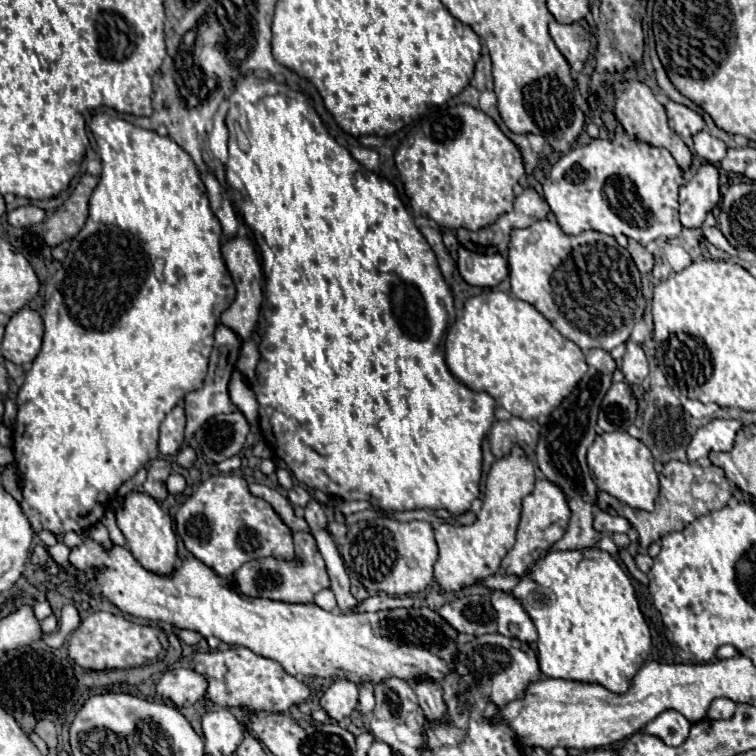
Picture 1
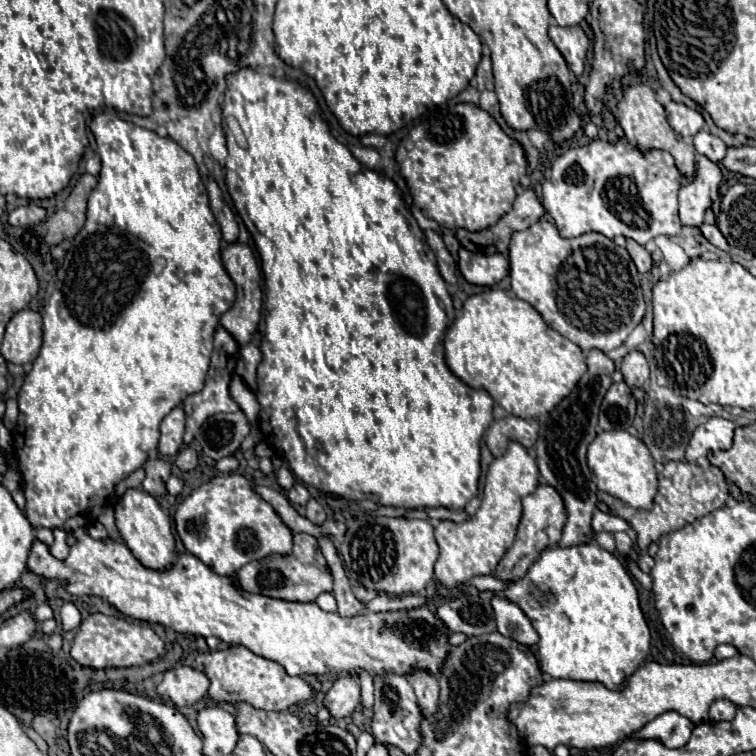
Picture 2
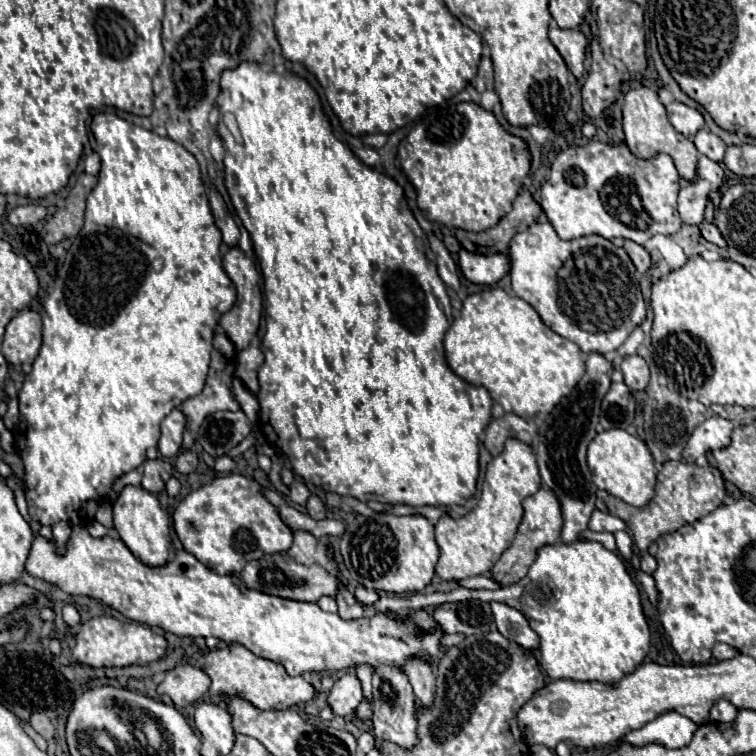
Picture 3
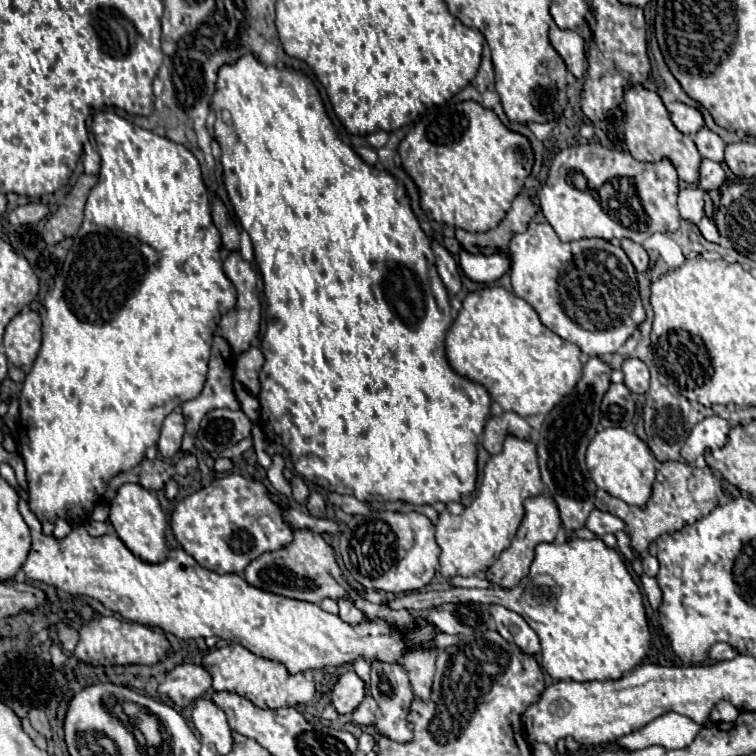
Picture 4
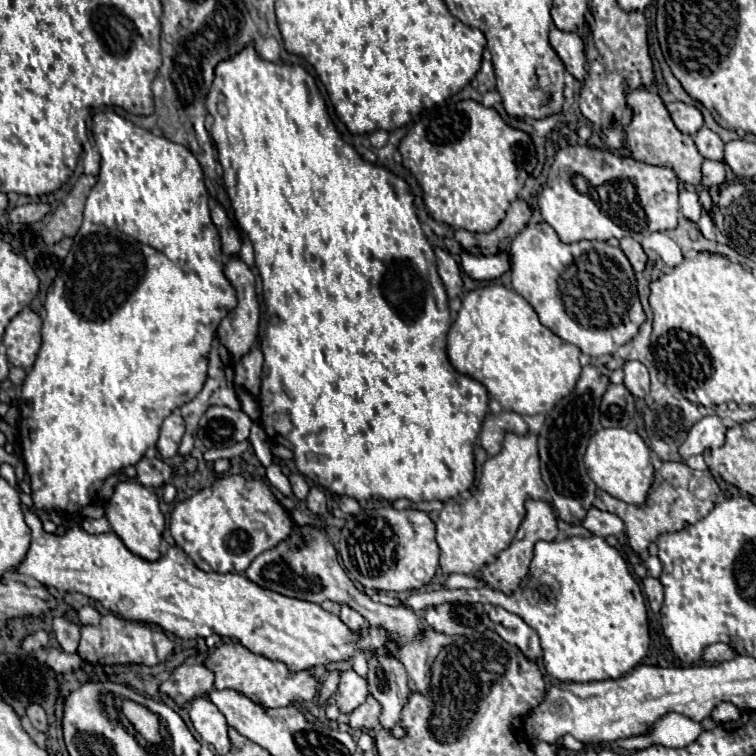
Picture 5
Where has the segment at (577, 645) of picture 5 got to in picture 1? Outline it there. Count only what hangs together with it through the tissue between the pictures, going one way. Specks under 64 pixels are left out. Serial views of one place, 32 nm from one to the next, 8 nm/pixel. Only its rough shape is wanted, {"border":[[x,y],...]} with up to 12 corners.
{"border":[[550,552],[512,594],[542,674],[616,694],[652,650],[630,578]]}

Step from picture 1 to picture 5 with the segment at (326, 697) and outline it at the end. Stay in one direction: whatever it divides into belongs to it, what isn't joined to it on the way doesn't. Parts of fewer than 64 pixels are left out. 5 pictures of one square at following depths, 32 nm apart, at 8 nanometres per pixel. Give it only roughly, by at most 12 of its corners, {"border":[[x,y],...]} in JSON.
{"border":[[354,670],[340,676],[334,692],[338,710],[348,714],[368,696],[368,682]]}

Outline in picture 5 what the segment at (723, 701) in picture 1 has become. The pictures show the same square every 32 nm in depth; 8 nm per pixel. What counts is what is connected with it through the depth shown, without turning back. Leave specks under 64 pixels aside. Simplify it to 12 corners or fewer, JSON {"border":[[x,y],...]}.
{"border":[[720,702],[720,720],[732,722],[740,718],[734,704]]}

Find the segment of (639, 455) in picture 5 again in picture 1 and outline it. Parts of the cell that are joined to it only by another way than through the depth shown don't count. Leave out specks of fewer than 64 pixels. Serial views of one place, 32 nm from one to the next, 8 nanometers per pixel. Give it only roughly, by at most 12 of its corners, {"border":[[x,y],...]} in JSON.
{"border":[[628,432],[588,448],[600,492],[654,510],[660,490],[650,450]]}

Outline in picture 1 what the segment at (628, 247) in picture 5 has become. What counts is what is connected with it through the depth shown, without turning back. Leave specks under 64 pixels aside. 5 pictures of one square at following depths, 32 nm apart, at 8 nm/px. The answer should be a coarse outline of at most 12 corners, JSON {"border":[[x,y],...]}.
{"border":[[636,240],[628,242],[628,252],[642,274],[652,270],[654,256]]}

